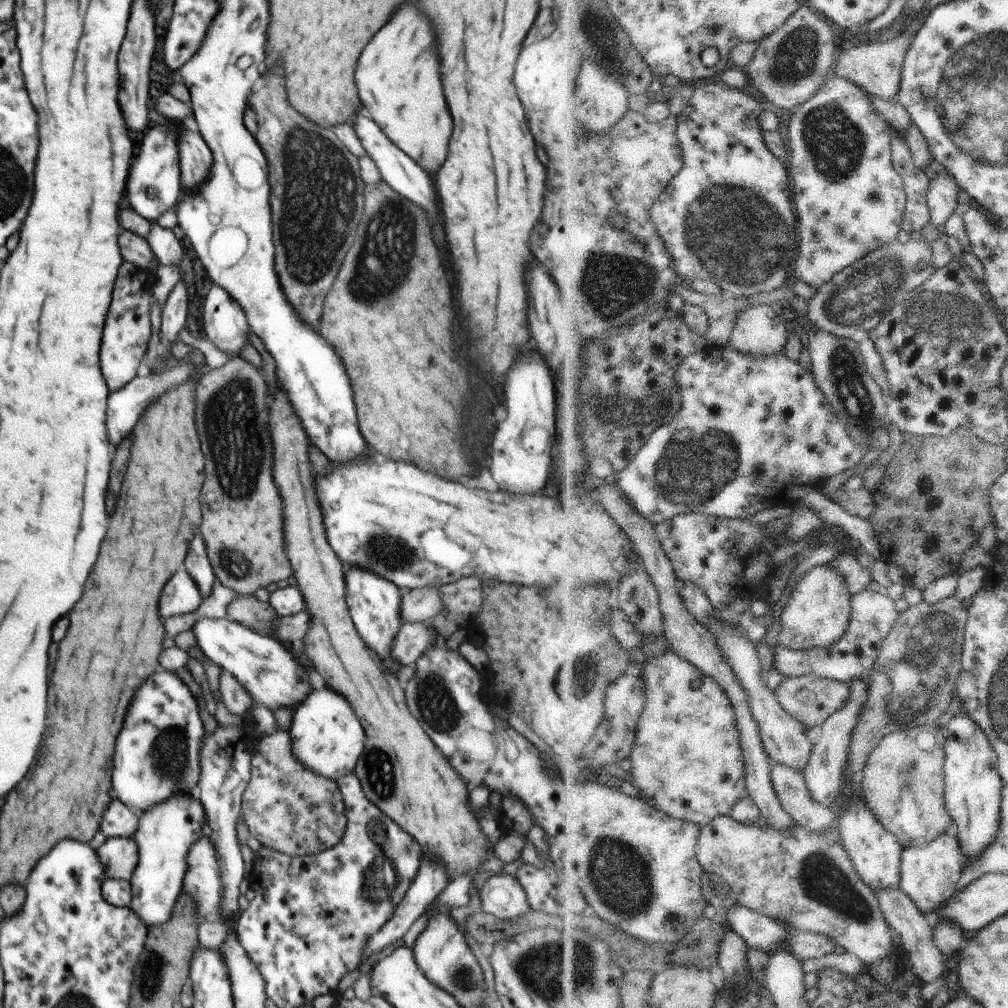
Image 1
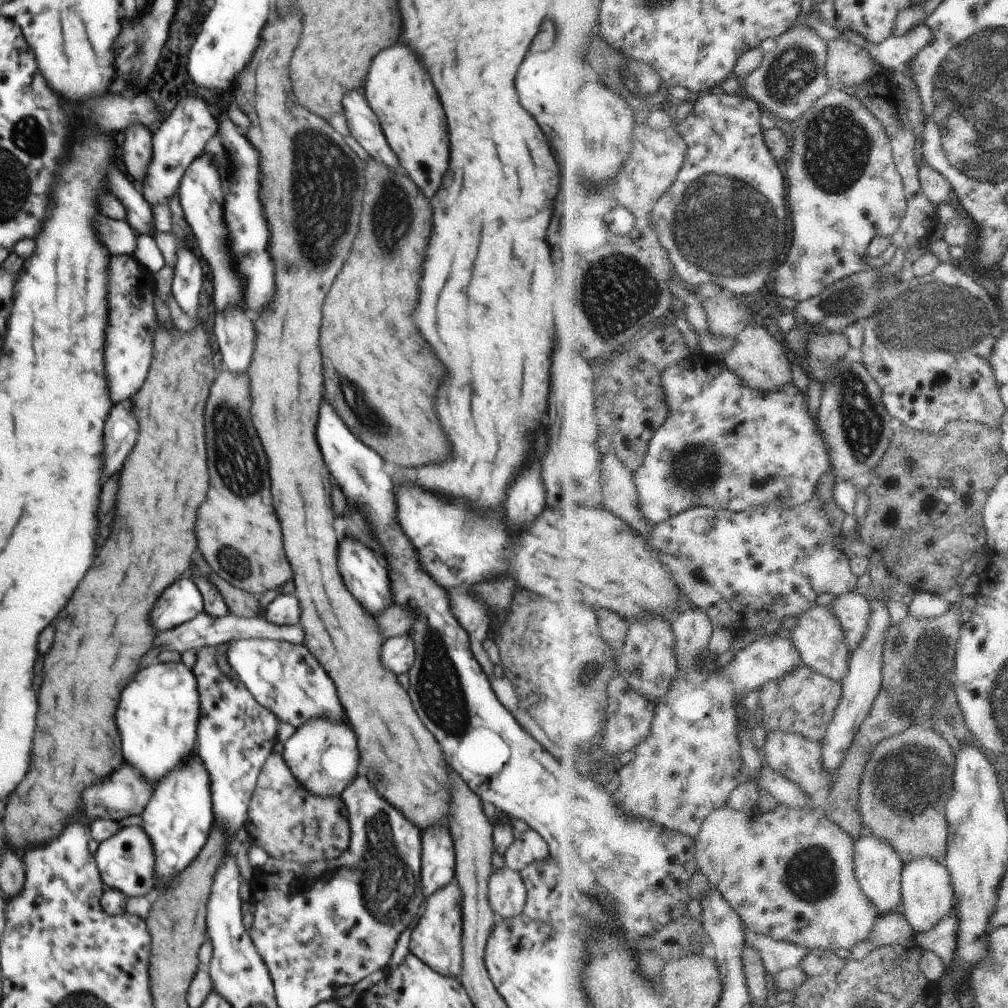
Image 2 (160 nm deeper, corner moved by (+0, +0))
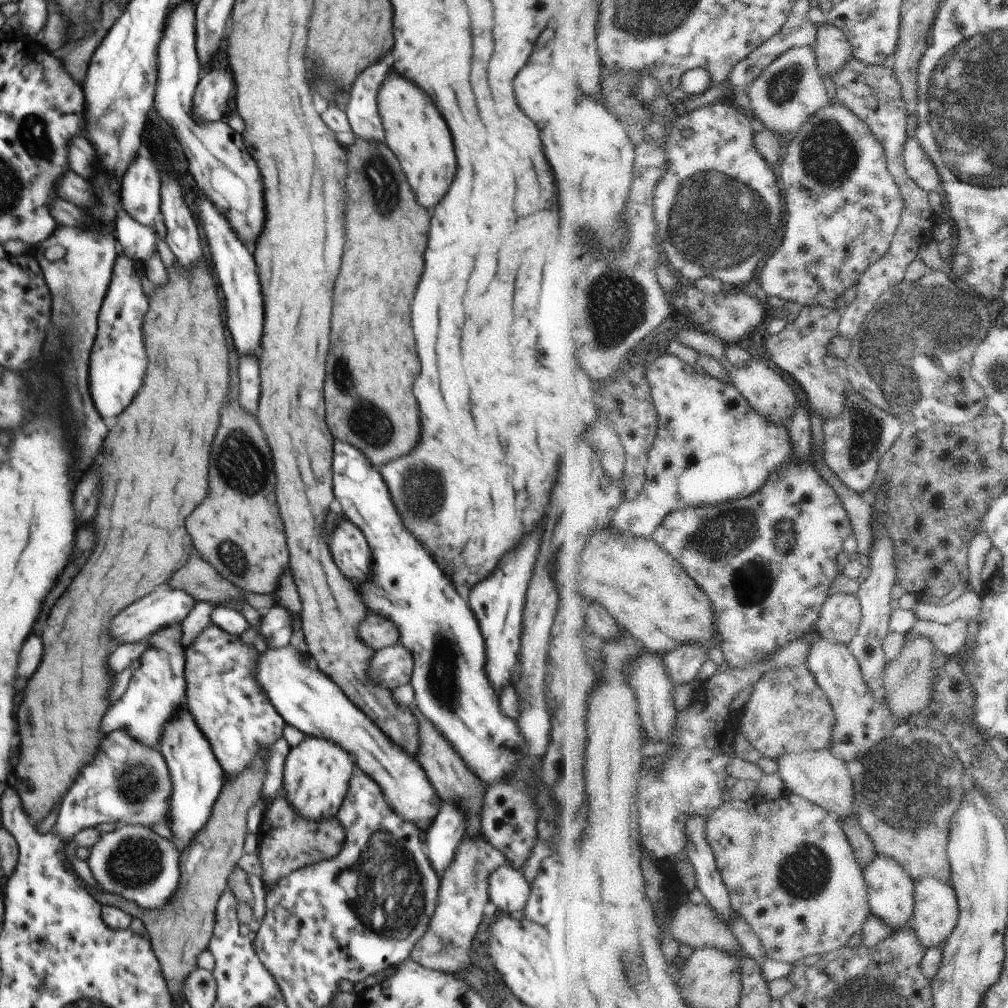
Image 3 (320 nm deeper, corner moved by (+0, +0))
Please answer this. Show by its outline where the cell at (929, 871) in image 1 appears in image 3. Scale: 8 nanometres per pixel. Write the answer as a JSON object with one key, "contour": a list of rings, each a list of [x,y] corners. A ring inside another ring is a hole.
{"contour":[[[927,876],[918,881],[915,917],[912,920],[911,927],[916,930],[926,948],[929,948],[929,950],[938,949],[948,944],[958,926],[960,916],[961,904],[957,890],[952,883],[948,884],[944,880],[940,880],[938,876]]]}

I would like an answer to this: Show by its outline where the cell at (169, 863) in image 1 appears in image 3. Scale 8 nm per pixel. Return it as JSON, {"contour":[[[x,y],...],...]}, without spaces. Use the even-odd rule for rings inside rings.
{"contour":[[[187,706],[177,712],[177,715],[165,724],[159,751],[166,759],[171,785],[173,786],[170,798],[169,828],[174,834],[174,844],[177,849],[183,850],[189,845],[194,836],[206,824],[212,812],[212,806],[224,786],[224,772],[212,754],[212,748],[204,733],[194,724],[191,712]]]}

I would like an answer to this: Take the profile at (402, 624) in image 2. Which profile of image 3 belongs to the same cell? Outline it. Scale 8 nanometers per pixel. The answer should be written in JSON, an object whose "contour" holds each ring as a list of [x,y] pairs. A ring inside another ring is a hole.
{"contour":[[[368,614],[358,626],[358,638],[362,638],[364,644],[370,644],[372,650],[380,650],[398,642],[398,629],[392,621],[384,620],[378,614]]]}

